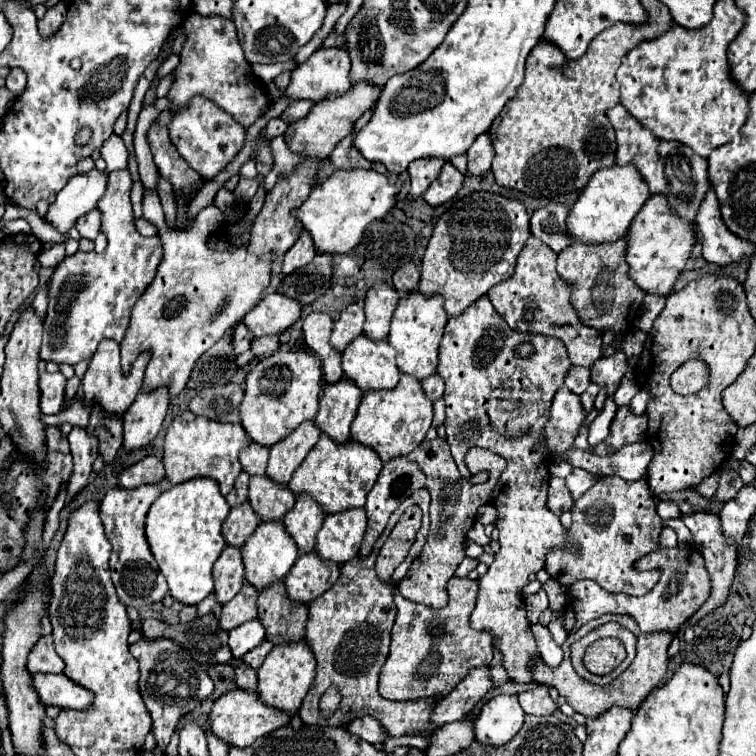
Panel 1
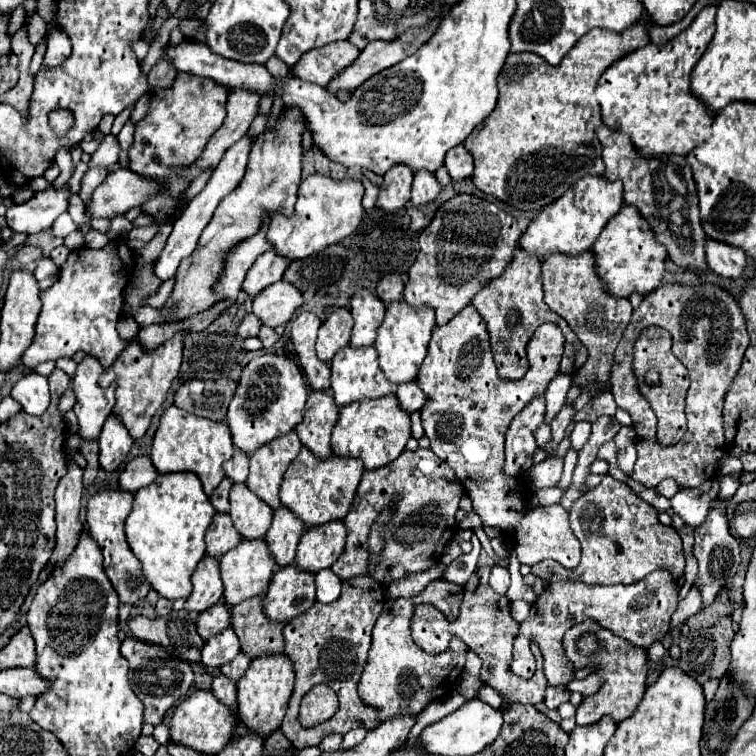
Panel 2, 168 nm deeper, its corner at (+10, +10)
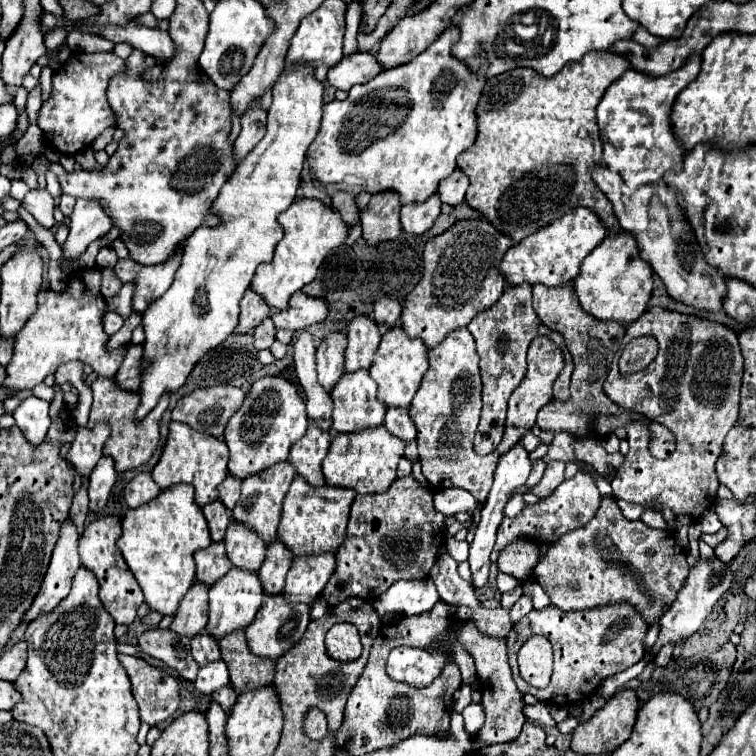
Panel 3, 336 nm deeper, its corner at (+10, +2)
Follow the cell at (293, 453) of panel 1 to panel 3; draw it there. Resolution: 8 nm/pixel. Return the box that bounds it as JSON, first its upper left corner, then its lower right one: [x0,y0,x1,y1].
[231,462,295,544]

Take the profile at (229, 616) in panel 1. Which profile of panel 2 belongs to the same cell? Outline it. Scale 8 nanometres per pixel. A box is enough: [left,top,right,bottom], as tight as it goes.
[197,602,231,640]

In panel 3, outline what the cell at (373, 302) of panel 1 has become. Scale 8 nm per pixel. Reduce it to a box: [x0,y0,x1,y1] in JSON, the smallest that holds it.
[345,316,381,372]

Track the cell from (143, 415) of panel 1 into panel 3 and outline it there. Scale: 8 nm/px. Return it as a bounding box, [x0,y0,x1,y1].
[89,456,115,512]

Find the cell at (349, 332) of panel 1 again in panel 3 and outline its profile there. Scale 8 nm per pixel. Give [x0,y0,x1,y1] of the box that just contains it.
[317,332,347,390]

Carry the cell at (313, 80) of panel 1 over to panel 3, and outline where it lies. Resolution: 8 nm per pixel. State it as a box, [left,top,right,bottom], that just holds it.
[327,52,385,90]

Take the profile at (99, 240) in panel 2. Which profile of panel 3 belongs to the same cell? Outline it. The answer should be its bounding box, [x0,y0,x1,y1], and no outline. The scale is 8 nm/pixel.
[97,248,117,268]

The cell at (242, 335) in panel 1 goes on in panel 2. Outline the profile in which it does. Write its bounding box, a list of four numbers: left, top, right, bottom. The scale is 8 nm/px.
[237,314,261,338]

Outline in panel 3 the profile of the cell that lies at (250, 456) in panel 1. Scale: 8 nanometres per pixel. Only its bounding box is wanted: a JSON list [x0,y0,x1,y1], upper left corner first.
[219,476,241,510]

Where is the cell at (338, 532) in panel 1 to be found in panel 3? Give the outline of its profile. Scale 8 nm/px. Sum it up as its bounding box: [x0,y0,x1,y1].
[283,554,335,604]

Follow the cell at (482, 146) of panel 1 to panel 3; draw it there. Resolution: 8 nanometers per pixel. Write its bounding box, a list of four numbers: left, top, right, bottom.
[437,170,469,206]

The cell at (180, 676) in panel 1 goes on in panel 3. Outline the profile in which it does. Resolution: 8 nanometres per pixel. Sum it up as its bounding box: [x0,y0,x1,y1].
[117,654,181,726]

